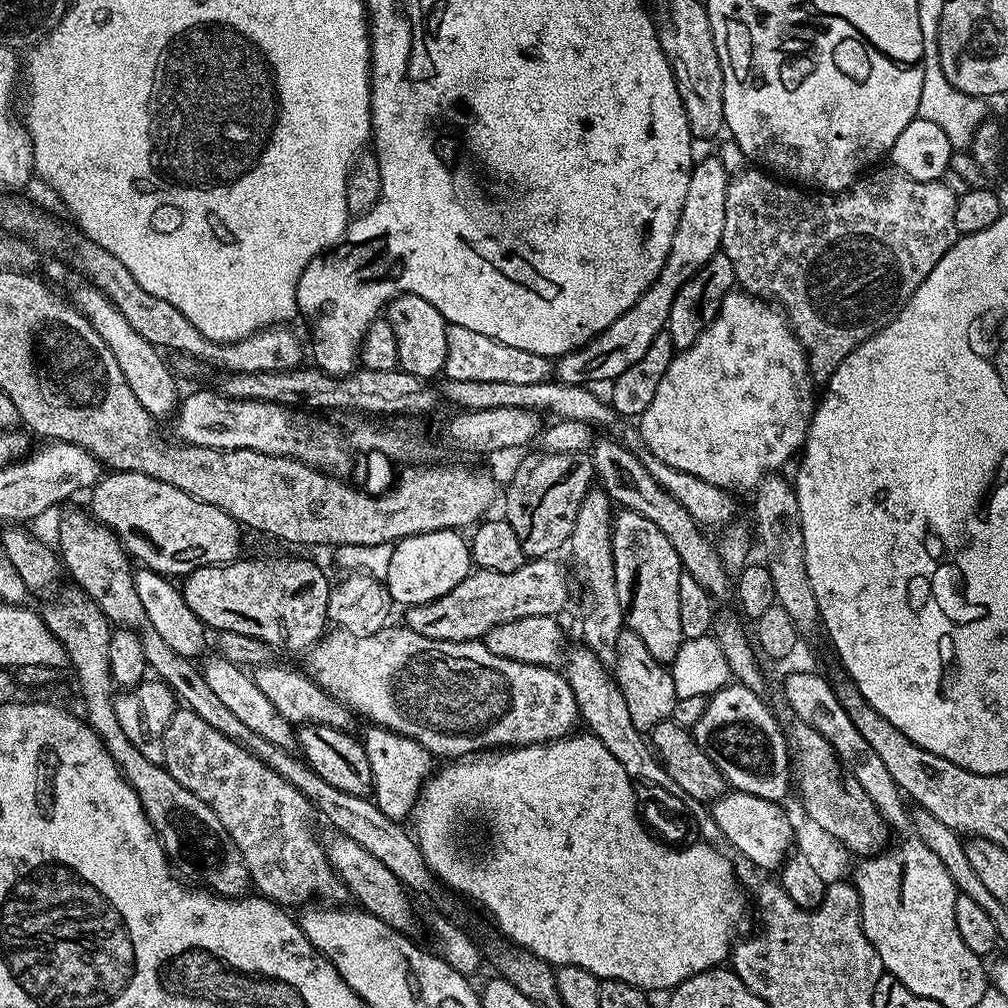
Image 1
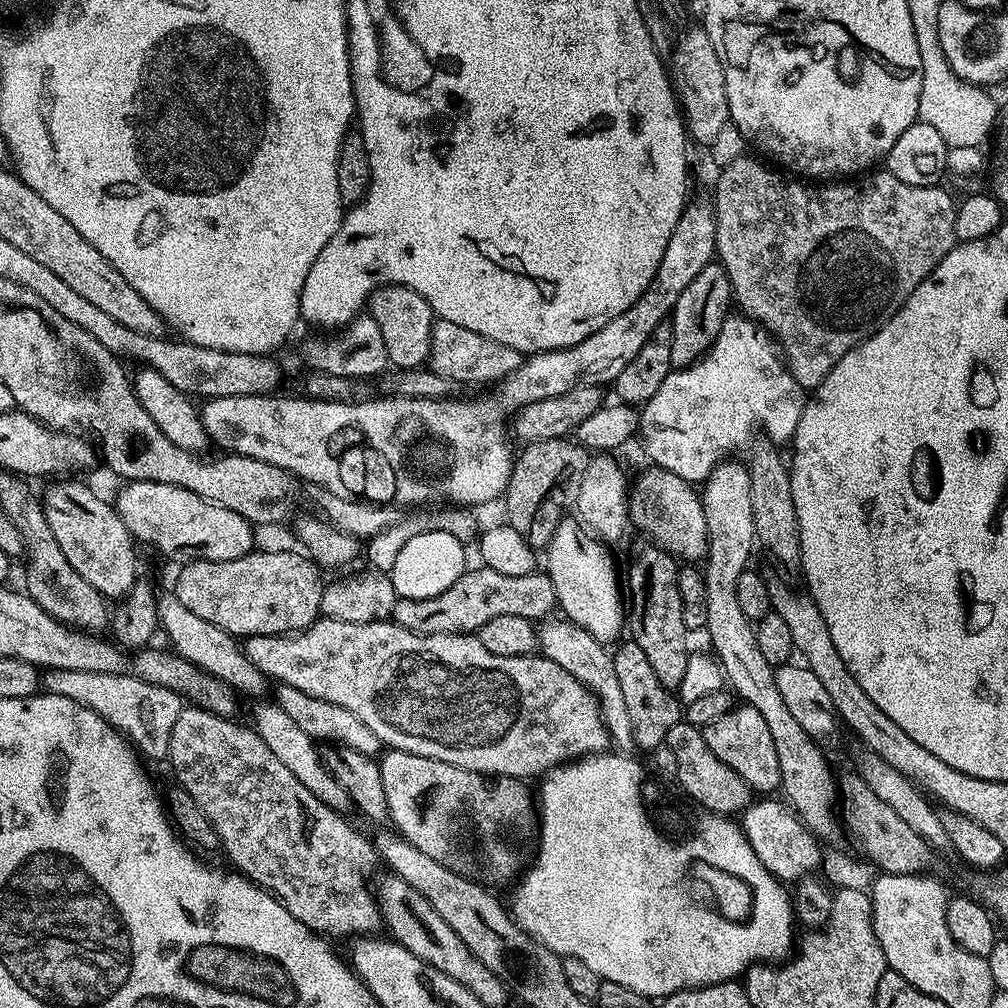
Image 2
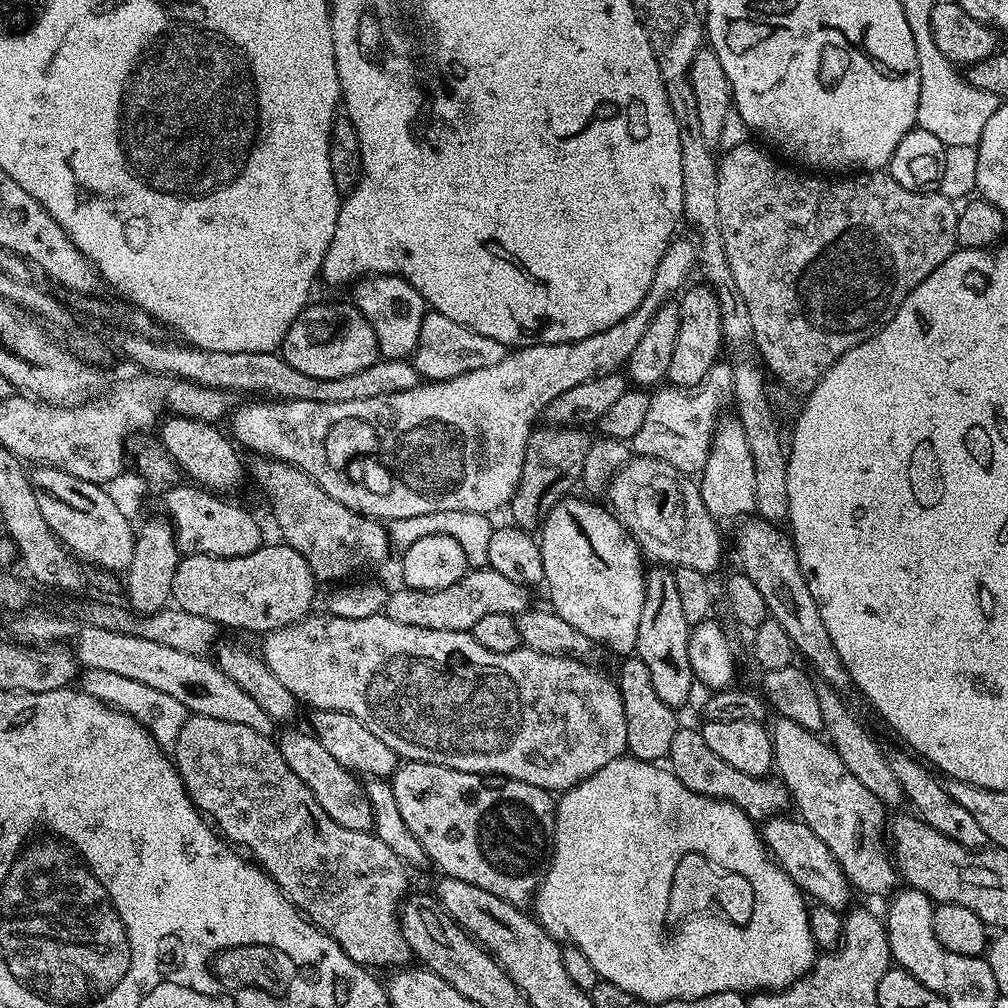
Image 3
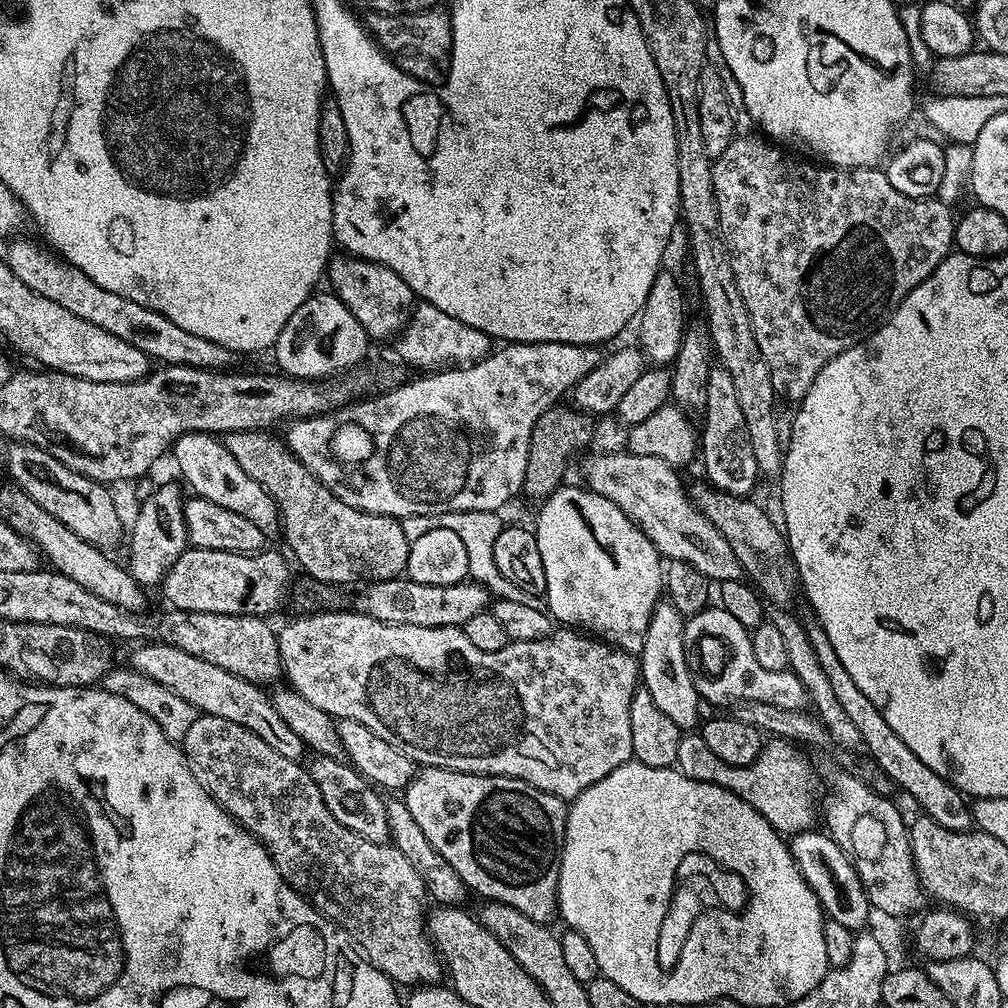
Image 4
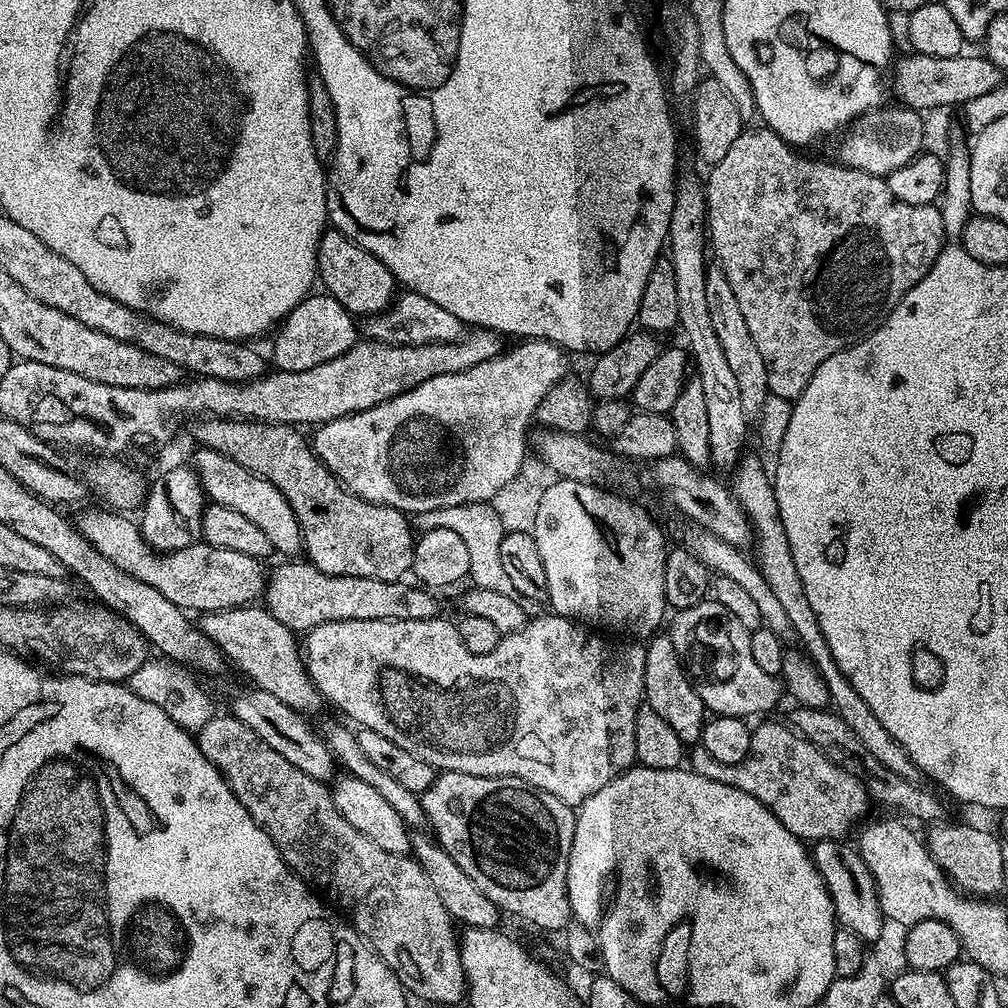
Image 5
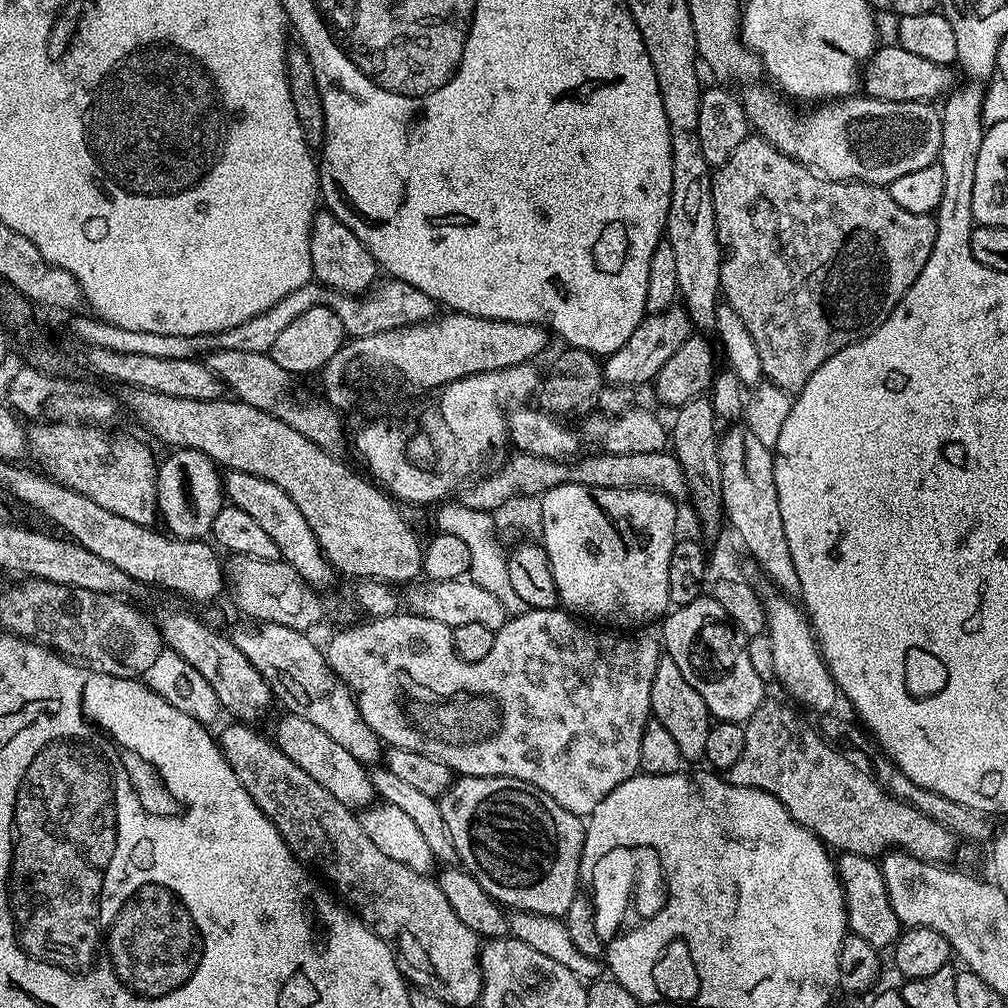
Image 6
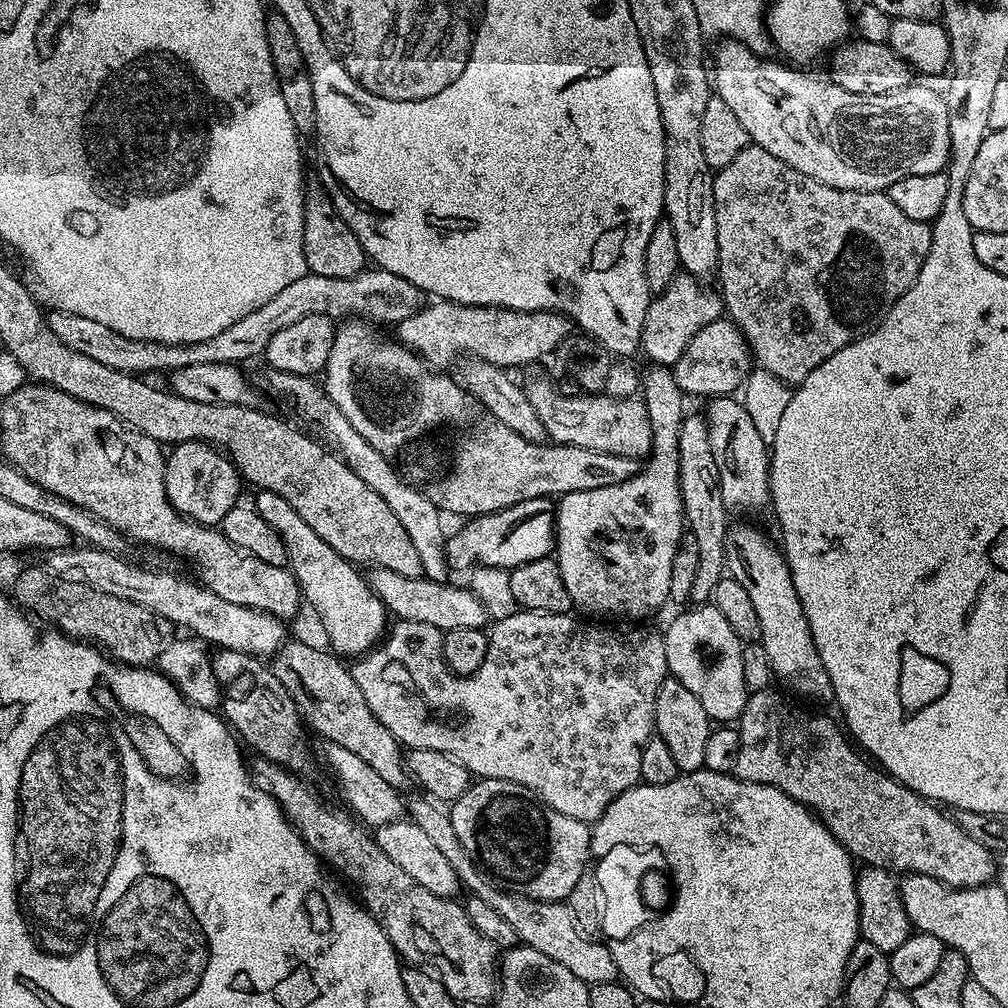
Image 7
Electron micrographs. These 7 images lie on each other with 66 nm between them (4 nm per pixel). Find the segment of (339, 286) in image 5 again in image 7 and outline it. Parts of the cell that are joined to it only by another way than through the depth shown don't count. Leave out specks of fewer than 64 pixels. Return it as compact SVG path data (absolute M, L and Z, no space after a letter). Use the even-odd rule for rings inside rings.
M316 174L309 175L304 181L302 250L306 254L308 271L322 274L322 278L350 278L357 276L366 267L362 242L358 242L358 238L354 238L354 230L342 222L330 194Z

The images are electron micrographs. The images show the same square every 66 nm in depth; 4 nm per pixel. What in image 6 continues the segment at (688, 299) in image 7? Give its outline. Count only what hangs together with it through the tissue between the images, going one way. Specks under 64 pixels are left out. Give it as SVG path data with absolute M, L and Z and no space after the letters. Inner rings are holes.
M673 306L664 312L653 312L645 315L644 321L626 338L626 346L614 350L603 361L604 379L610 384L631 384L641 386L647 382L655 381L658 370L666 366L666 362L693 335L694 325L688 318L687 311L683 307Z

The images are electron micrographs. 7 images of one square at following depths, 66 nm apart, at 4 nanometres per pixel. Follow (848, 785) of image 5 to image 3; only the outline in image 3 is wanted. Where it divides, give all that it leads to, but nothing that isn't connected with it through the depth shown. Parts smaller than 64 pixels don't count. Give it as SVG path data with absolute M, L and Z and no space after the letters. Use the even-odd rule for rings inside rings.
M677 727L674 742L670 742L667 763L678 778L678 782L682 782L682 786L686 786L686 790L709 796L715 800L730 802L757 822L775 816L781 810L787 809L784 807L789 807L788 787L784 785L783 780L772 774L751 776L742 774L742 770L734 770L734 766L730 766L730 762L722 762L722 758L718 758L718 754L714 754L714 750L710 750L710 746L706 746L706 738L699 727Z

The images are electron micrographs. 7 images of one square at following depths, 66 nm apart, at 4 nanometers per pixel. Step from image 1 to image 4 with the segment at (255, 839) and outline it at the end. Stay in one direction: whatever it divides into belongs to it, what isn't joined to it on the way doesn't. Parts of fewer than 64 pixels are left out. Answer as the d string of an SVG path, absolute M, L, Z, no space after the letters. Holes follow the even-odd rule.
M197 715L194 726L190 726L190 730L186 730L182 747L184 756L191 764L193 772L204 783L204 789L235 818L236 823L244 825L264 845L264 849L272 856L274 866L278 866L278 874L282 874L284 881L296 892L301 892L328 920L334 921L337 928L347 932L356 947L376 969L385 972L393 982L400 986L403 984L432 986L439 981L436 979L442 976L442 961L436 949L433 948L432 941L426 931L424 900L429 899L428 891L424 888L418 870L414 870L414 866L410 866L408 859L402 855L402 850L393 848L391 843L375 844L358 834L354 834L354 830L346 830L346 826L342 826L342 822L338 822L338 818L334 818L334 814L330 814L330 810L326 810L326 802L322 802L322 794L312 780L311 771L305 765L303 768L303 763L278 754L278 750L274 750L274 746L266 746L266 742L262 742L262 738L258 738L258 734L246 730L246 726L238 726L238 722L226 722L226 718L218 718L217 716Z

